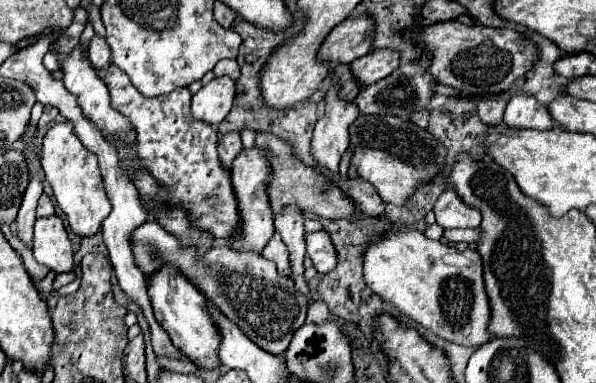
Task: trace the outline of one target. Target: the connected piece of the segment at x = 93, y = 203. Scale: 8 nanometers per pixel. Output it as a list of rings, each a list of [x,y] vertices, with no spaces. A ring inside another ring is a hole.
[[[69,122],[55,124],[45,134],[41,164],[45,170],[45,178],[53,188],[55,200],[59,208],[63,210],[63,214],[67,216],[67,222],[73,234],[83,236],[83,238],[97,234],[97,230],[101,228],[101,222],[111,212],[111,202],[103,188],[103,178],[101,178],[101,170],[99,170],[95,154],[91,154],[79,142],[79,138],[75,138],[73,126]]]

